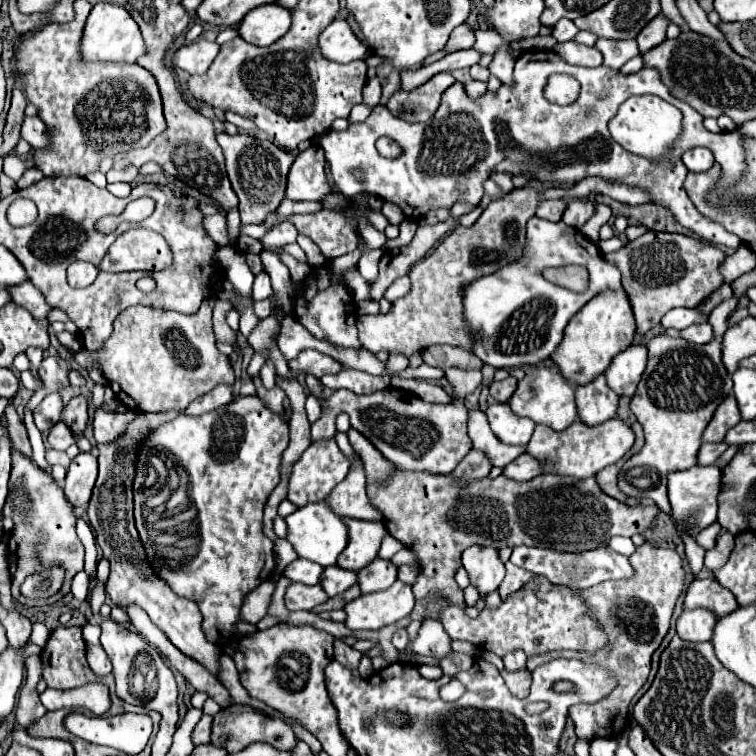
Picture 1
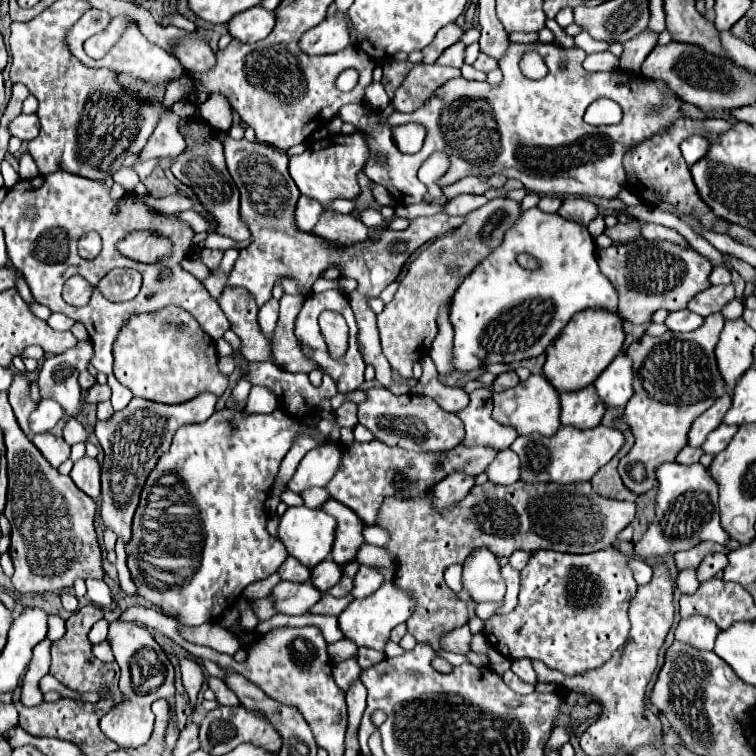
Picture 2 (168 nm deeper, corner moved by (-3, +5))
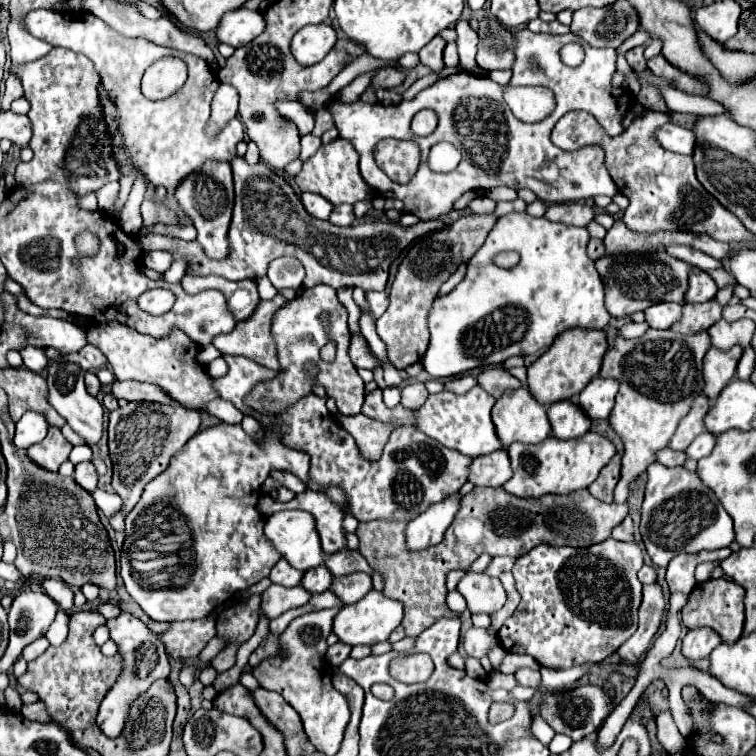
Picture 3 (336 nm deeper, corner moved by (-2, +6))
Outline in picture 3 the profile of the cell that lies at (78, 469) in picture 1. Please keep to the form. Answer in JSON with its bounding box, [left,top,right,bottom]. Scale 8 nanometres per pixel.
[75,462,97,492]

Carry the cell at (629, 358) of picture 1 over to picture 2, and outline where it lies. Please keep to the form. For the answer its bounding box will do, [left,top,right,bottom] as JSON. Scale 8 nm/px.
[594,351,634,407]

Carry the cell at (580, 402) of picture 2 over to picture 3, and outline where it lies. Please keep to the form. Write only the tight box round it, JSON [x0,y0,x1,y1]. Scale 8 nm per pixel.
[547,402,591,440]

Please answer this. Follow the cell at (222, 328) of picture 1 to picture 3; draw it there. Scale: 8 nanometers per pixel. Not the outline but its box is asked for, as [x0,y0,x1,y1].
[213,296,287,370]

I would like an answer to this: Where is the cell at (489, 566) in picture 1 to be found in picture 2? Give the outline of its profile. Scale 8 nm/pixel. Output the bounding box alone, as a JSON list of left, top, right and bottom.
[464,549,506,603]

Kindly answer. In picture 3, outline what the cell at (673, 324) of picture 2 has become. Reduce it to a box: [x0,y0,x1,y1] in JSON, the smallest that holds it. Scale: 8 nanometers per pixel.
[645,302,681,330]

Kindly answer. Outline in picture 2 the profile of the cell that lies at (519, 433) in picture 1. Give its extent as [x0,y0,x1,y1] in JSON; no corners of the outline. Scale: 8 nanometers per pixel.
[458,389,518,449]

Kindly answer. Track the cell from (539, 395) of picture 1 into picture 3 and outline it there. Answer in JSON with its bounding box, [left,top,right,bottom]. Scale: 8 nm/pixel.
[493,386,551,450]

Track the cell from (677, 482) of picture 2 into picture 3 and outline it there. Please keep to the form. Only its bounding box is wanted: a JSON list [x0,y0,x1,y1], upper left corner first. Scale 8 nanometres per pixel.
[641,462,733,568]

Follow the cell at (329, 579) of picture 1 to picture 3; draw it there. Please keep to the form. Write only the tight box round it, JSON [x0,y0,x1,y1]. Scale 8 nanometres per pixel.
[301,564,333,594]

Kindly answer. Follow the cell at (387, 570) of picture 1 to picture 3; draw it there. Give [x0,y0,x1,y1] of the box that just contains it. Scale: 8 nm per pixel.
[329,572,373,604]

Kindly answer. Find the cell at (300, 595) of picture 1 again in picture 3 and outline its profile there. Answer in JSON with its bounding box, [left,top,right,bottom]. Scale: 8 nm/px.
[261,584,311,620]

